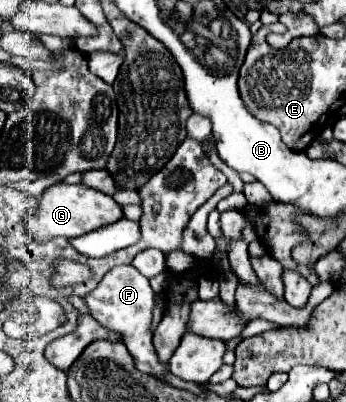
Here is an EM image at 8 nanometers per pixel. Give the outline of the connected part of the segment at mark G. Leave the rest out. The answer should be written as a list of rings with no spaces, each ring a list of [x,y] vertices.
[[[57,184],[45,190],[41,200],[37,200],[37,210],[29,212],[25,218],[27,230],[33,232],[39,240],[47,240],[51,236],[65,236],[75,238],[89,234],[93,230],[99,230],[103,226],[109,226],[123,218],[123,208],[107,194],[101,194],[99,190],[89,190],[87,186],[75,184]]]

